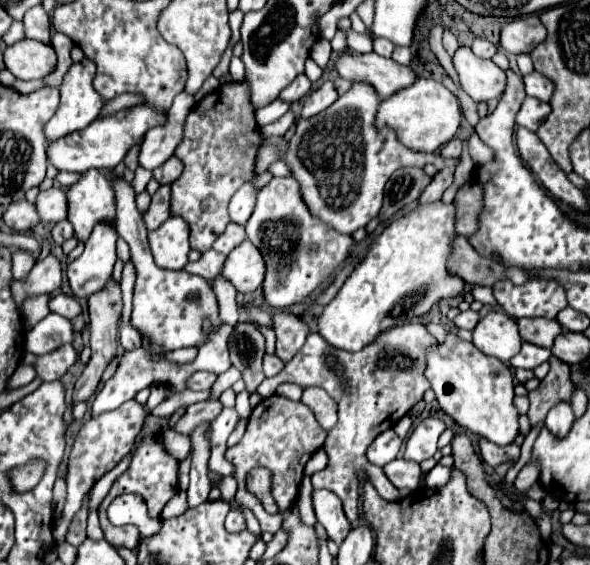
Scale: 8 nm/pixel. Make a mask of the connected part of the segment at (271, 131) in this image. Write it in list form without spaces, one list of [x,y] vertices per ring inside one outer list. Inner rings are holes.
[[[287,111],[279,121],[275,121],[275,123],[271,123],[271,125],[263,127],[261,133],[263,133],[265,139],[271,139],[271,137],[283,137],[283,135],[287,133],[287,129],[291,127],[291,123],[293,123],[293,113]]]

